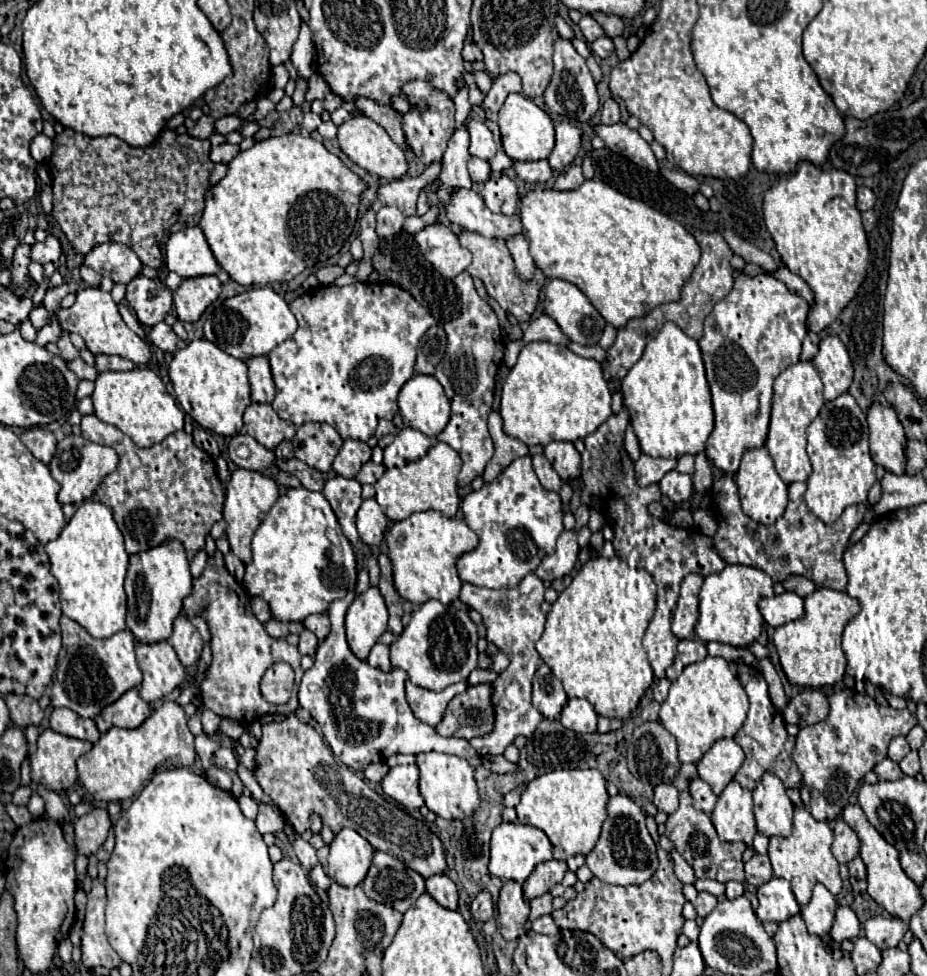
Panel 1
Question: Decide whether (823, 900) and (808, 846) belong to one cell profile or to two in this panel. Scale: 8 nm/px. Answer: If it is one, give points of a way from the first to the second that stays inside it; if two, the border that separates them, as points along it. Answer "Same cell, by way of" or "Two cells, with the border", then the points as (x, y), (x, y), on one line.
Two cells, with the border (801, 906), (807, 905), (810, 902), (816, 883), (823, 883), (832, 895), (839, 897)

